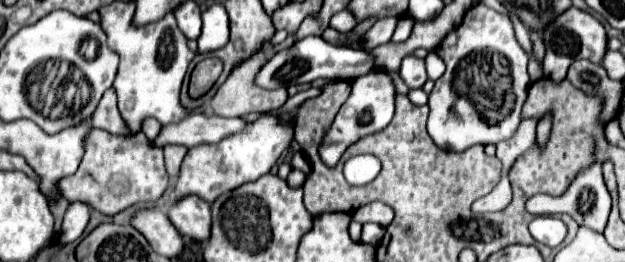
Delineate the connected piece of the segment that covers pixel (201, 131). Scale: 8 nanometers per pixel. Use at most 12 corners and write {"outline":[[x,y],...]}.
{"outline":[[190,112],[162,126],[150,142],[164,148],[222,140],[238,132],[240,118]]}

